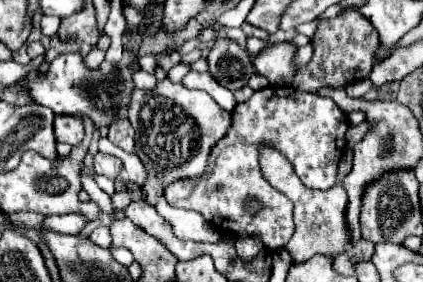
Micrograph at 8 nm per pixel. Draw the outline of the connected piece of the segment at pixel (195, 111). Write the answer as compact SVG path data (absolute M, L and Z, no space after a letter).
M164 78L152 92L134 90L132 104L128 108L128 120L136 130L136 154L148 172L146 182L142 186L144 200L152 204L158 210L158 214L172 224L174 234L178 238L218 242L218 228L190 210L172 208L164 198L164 188L176 180L196 178L206 172L210 150L232 126L232 114L222 110L210 98L210 94L202 90L188 90L180 82L174 84L168 78Z

